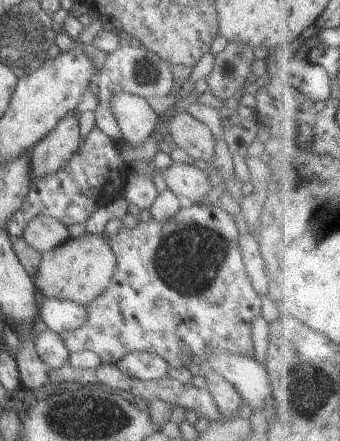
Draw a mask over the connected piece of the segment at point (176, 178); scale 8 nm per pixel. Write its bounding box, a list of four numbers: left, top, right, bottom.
[160,162,212,203]

